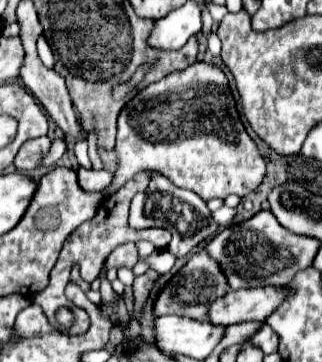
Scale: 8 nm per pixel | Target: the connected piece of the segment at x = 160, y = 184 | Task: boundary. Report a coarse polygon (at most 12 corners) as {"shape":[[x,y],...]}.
{"shape":[[160,173],[132,199],[130,225],[168,227],[186,257],[220,231],[194,191]]}

